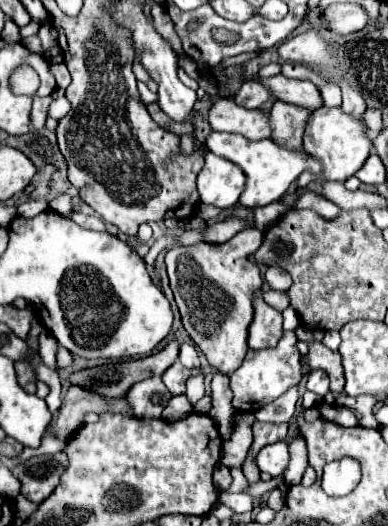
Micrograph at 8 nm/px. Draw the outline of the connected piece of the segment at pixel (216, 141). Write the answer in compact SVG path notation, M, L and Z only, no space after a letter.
M212 131L206 139L206 147L236 163L244 173L246 173L246 189L240 195L240 205L244 207L264 207L270 205L274 201L280 201L282 195L288 191L290 183L294 183L304 171L312 173L312 181L316 183L328 183L326 179L322 179L322 165L316 163L316 159L312 155L306 155L306 151L302 149L288 149L286 145L280 145L272 139L262 139L262 141L250 141L244 135L230 135L230 133L216 133Z

